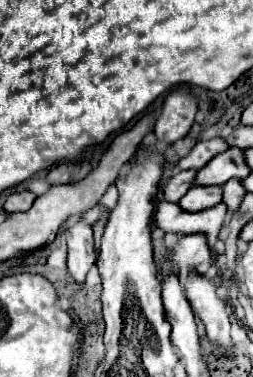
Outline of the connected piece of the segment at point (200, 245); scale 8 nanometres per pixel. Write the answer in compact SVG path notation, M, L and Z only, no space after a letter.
M194 233L180 239L180 243L170 253L170 263L176 265L176 271L186 267L188 271L194 269L204 275L212 265L212 251L206 243L206 235Z

